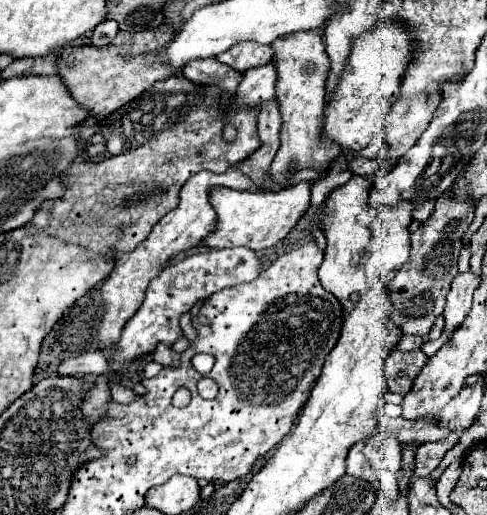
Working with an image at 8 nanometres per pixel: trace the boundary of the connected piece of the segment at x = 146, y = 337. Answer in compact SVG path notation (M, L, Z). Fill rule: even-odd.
M246 247L200 251L190 257L184 257L174 265L168 265L160 273L160 277L150 281L150 289L146 291L142 307L126 323L122 337L116 345L114 357L110 361L110 369L120 371L126 361L132 361L138 355L144 355L148 351L154 351L158 343L172 345L180 337L180 315L184 311L190 311L200 299L206 299L224 287L238 285L258 277L258 271L262 271L258 255Z

